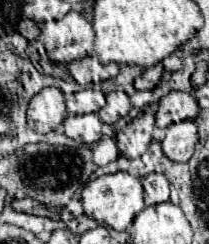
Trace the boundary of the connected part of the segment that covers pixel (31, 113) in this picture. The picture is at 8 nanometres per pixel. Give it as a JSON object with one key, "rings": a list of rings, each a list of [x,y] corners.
{"rings":[[[45,87],[29,101],[27,123],[37,133],[55,131],[65,121],[65,117],[67,117],[65,99],[61,89],[57,87]]]}

